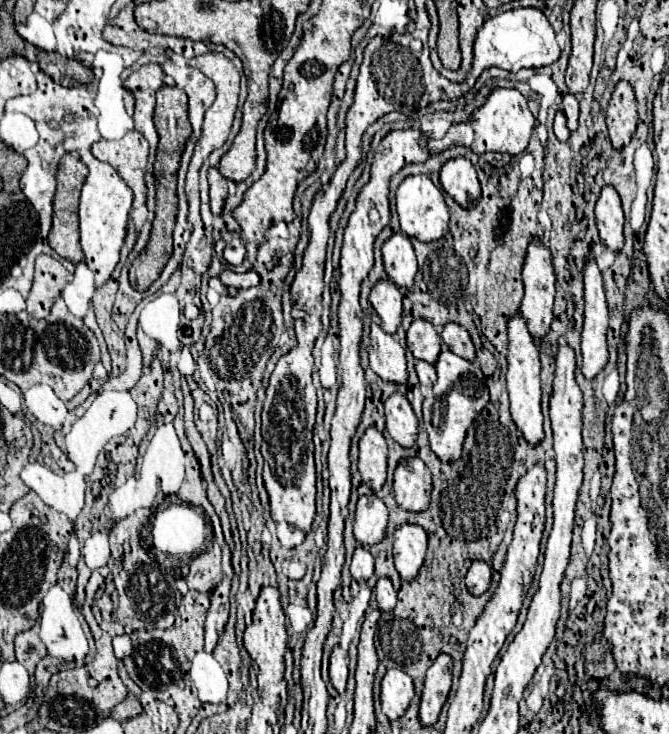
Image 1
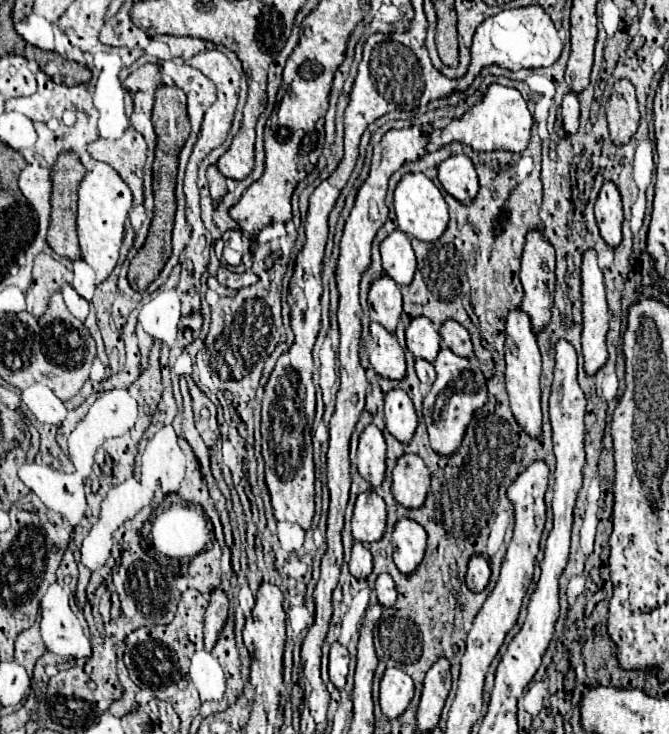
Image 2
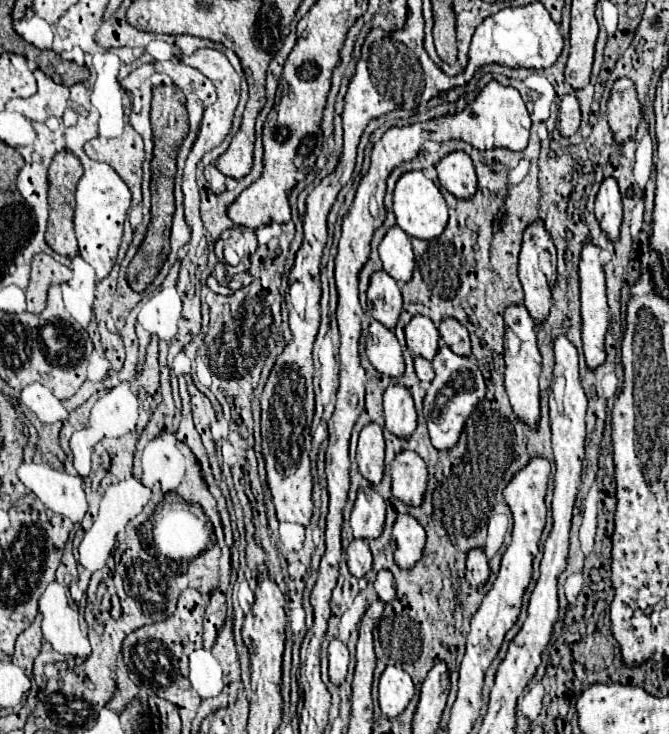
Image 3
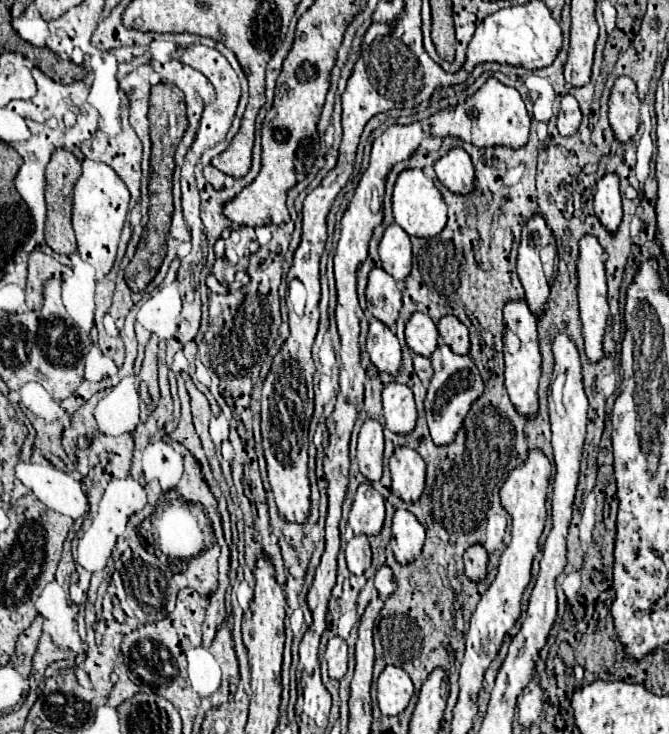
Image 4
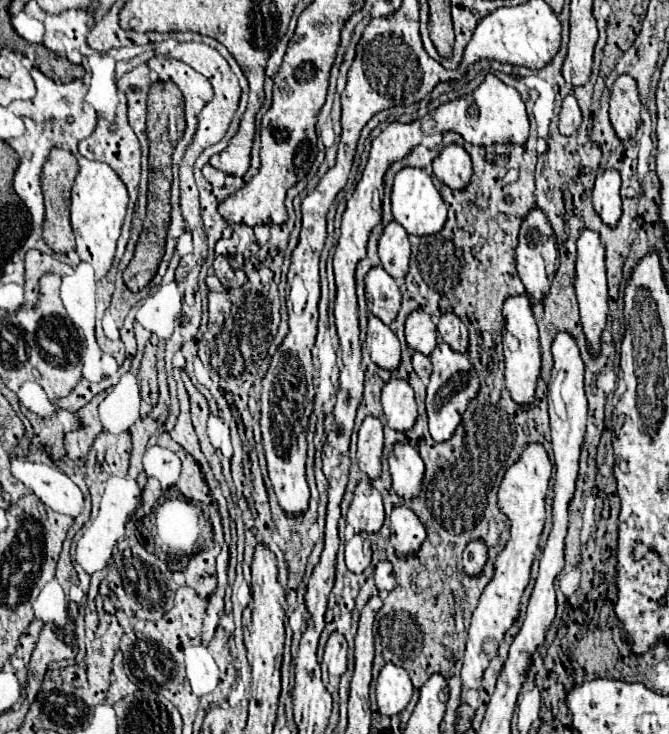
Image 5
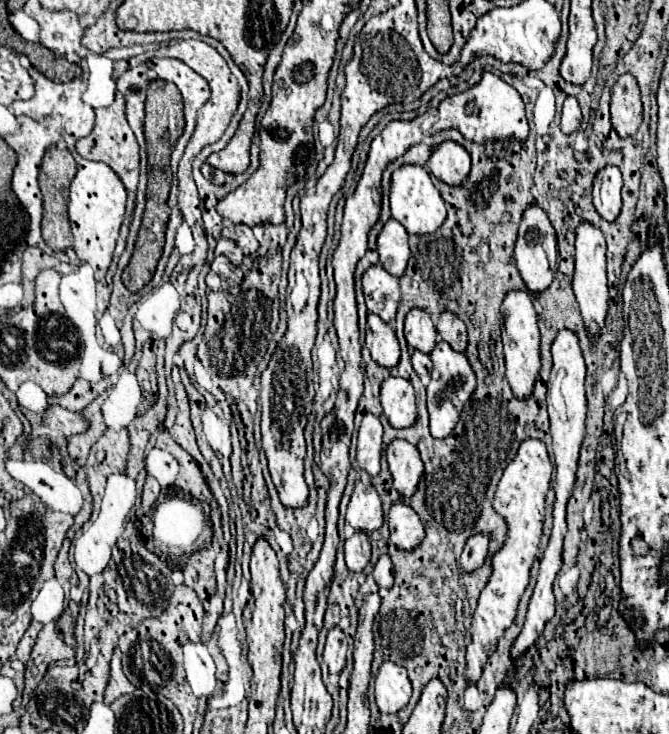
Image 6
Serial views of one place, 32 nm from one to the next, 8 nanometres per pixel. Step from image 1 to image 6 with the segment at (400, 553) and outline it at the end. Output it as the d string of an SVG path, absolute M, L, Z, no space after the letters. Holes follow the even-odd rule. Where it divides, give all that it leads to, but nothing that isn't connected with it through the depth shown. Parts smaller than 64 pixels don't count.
M402 502L392 504L388 522L390 522L390 542L398 550L412 550L422 542L424 526L410 506Z

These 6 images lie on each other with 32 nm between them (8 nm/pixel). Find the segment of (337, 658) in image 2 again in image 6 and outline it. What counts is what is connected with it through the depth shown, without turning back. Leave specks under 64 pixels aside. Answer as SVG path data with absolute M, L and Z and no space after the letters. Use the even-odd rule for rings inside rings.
M332 628L328 632L328 640L324 646L324 662L328 664L330 674L340 674L346 666L346 636L340 628Z

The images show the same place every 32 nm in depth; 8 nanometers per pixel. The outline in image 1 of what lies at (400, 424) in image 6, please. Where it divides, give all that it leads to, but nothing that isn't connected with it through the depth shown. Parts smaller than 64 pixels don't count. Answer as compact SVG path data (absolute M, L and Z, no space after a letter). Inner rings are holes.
M396 392L386 400L386 428L392 440L410 448L418 436L418 418L404 394Z

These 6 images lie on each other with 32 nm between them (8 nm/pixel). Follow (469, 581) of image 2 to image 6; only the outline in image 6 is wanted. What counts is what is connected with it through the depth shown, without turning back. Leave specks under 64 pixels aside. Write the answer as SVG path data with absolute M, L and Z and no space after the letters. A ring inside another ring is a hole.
M482 534L472 536L472 538L468 538L464 552L462 552L462 558L460 558L462 568L466 572L474 572L484 564L486 556L488 556L488 538Z

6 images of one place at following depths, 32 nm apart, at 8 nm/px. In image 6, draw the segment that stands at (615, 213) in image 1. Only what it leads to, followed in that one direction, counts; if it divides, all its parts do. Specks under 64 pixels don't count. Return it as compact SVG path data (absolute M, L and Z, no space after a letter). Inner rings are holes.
M606 166L604 170L600 170L596 180L594 180L594 192L592 192L594 208L608 222L614 222L620 214L620 208L622 208L620 190L622 190L622 186L624 186L622 174L614 166Z

